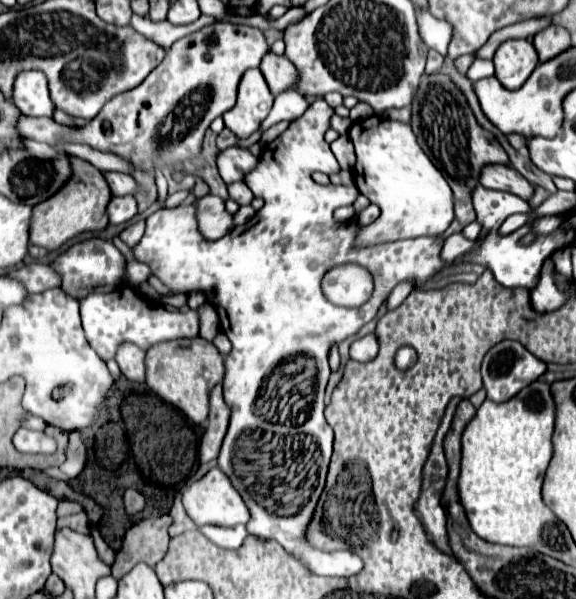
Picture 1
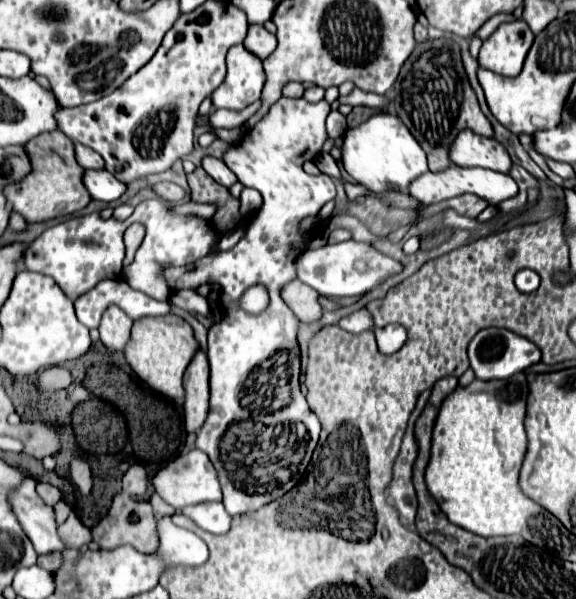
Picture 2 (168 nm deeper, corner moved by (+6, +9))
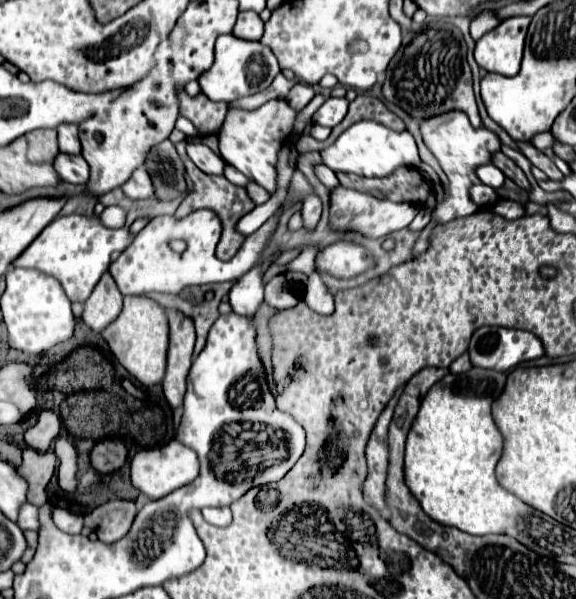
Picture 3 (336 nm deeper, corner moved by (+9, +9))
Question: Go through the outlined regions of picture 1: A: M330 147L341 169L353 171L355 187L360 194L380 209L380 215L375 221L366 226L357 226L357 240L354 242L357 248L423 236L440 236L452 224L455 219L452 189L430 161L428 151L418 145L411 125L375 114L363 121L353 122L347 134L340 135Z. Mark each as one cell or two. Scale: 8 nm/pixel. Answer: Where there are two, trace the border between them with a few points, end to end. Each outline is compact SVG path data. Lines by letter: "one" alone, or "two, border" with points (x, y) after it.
A: two, border (347, 134), (353, 146), (355, 156), (352, 170)

